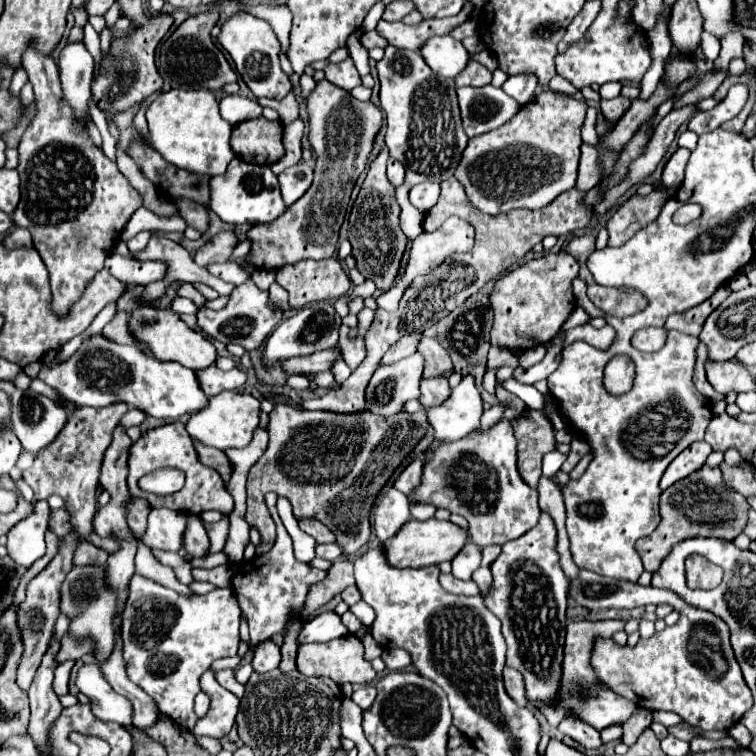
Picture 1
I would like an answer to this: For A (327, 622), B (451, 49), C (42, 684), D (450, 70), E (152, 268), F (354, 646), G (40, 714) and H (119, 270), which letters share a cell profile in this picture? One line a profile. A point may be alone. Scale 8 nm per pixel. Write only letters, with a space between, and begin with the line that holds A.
A
B D
C G
E H
F

